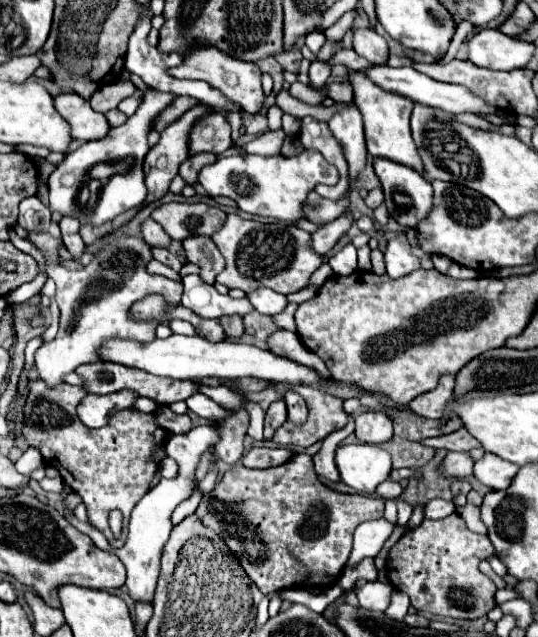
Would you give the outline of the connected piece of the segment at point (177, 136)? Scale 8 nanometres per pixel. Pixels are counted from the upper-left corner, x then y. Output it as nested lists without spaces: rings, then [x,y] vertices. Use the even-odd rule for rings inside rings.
[[[195,105],[193,109],[189,109],[189,113],[185,113],[183,117],[179,117],[179,121],[175,121],[175,125],[169,125],[163,133],[161,133],[161,139],[155,147],[149,149],[147,157],[145,157],[145,165],[143,165],[143,171],[145,171],[145,183],[147,183],[147,199],[145,199],[145,205],[151,203],[151,201],[157,201],[157,199],[163,199],[169,191],[169,183],[171,179],[177,175],[177,169],[179,169],[179,163],[185,161],[187,157],[187,151],[189,151],[189,133],[193,129],[193,125],[205,117],[213,113],[211,107],[205,107],[205,105]]]

